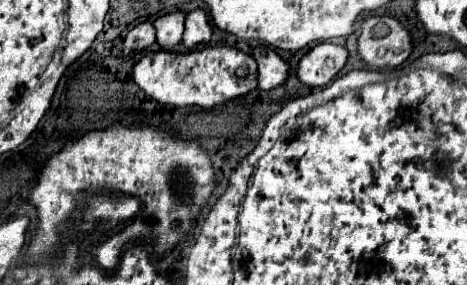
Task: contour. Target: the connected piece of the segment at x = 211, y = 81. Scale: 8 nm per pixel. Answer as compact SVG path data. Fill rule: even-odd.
M205 47L187 53L175 51L147 51L133 65L133 81L153 99L161 103L169 103L175 107L199 105L199 107L215 107L239 95L245 95L257 87L255 83L257 63L251 55L235 49L235 47ZM239 67L247 67L249 73L245 79L239 79L235 71Z

